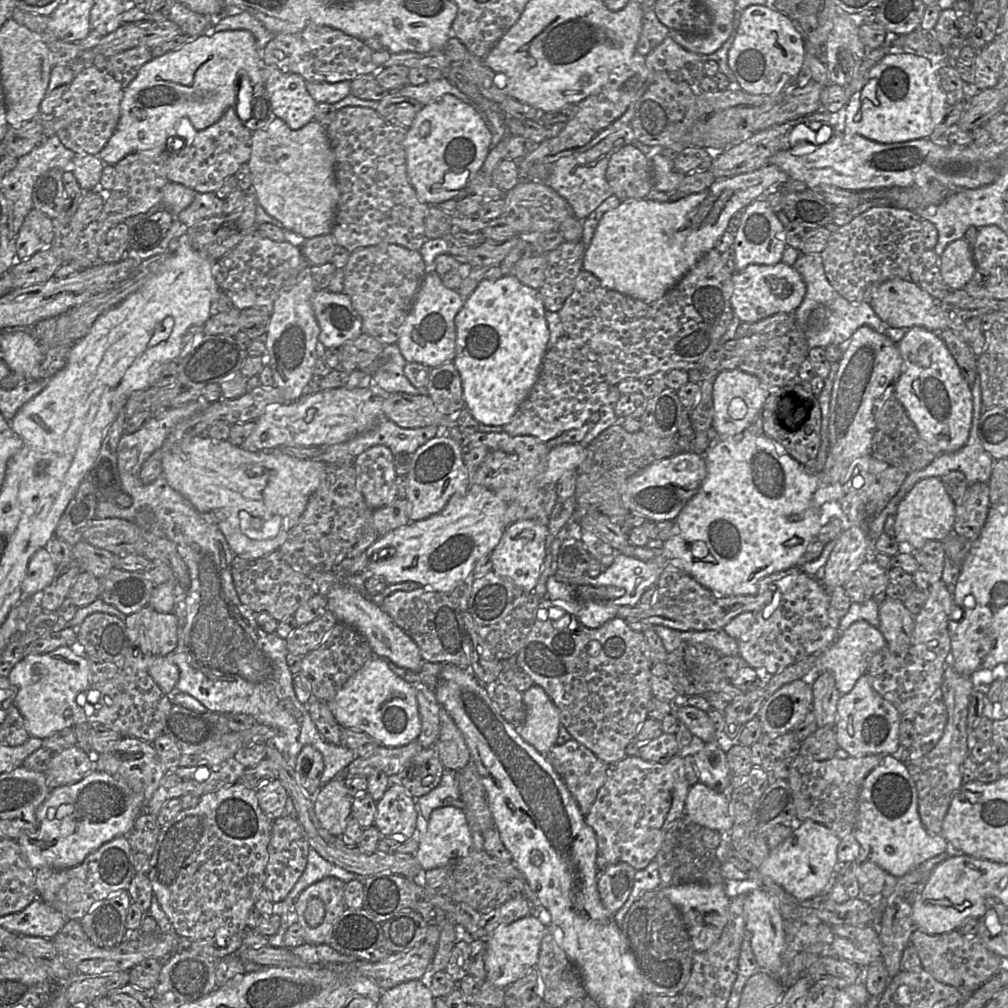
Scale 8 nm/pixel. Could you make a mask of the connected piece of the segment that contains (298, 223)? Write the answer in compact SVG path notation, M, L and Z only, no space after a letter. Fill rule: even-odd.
M277 117L265 128L252 132L251 154L248 166L251 172L252 188L258 204L272 217L299 238L332 233L335 225L336 210L339 201L339 189L336 180L336 160L327 135L326 126L312 120L298 130L292 130Z

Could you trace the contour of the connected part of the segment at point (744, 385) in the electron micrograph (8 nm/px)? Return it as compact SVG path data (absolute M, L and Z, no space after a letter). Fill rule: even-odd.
M739 369L722 371L713 384L714 416L712 426L718 435L728 437L743 433L761 414L770 391L758 377L752 374Z

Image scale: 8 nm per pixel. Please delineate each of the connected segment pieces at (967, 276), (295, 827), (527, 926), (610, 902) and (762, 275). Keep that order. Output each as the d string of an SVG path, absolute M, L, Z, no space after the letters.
M964 239L948 244L939 257L939 269L944 282L950 289L964 288L976 271L972 246Z
M283 815L273 821L271 838L267 847L268 858L263 888L269 892L274 904L282 902L301 877L307 864L309 849L307 836L297 819Z
M531 914L509 924L499 925L486 938L484 966L486 980L502 989L528 973L537 964L541 941L547 932L539 917Z
M619 862L600 871L597 890L603 906L615 914L631 893L636 870L627 863Z
M783 262L774 265L750 264L742 272L732 275L733 293L730 298L734 315L741 322L754 323L777 313L792 314L802 303L806 294L806 284L801 274Z

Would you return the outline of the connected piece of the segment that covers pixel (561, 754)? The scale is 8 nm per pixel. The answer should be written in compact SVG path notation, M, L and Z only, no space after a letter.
M573 738L562 745L555 744L545 756L575 798L581 813L586 816L605 781L608 765Z

